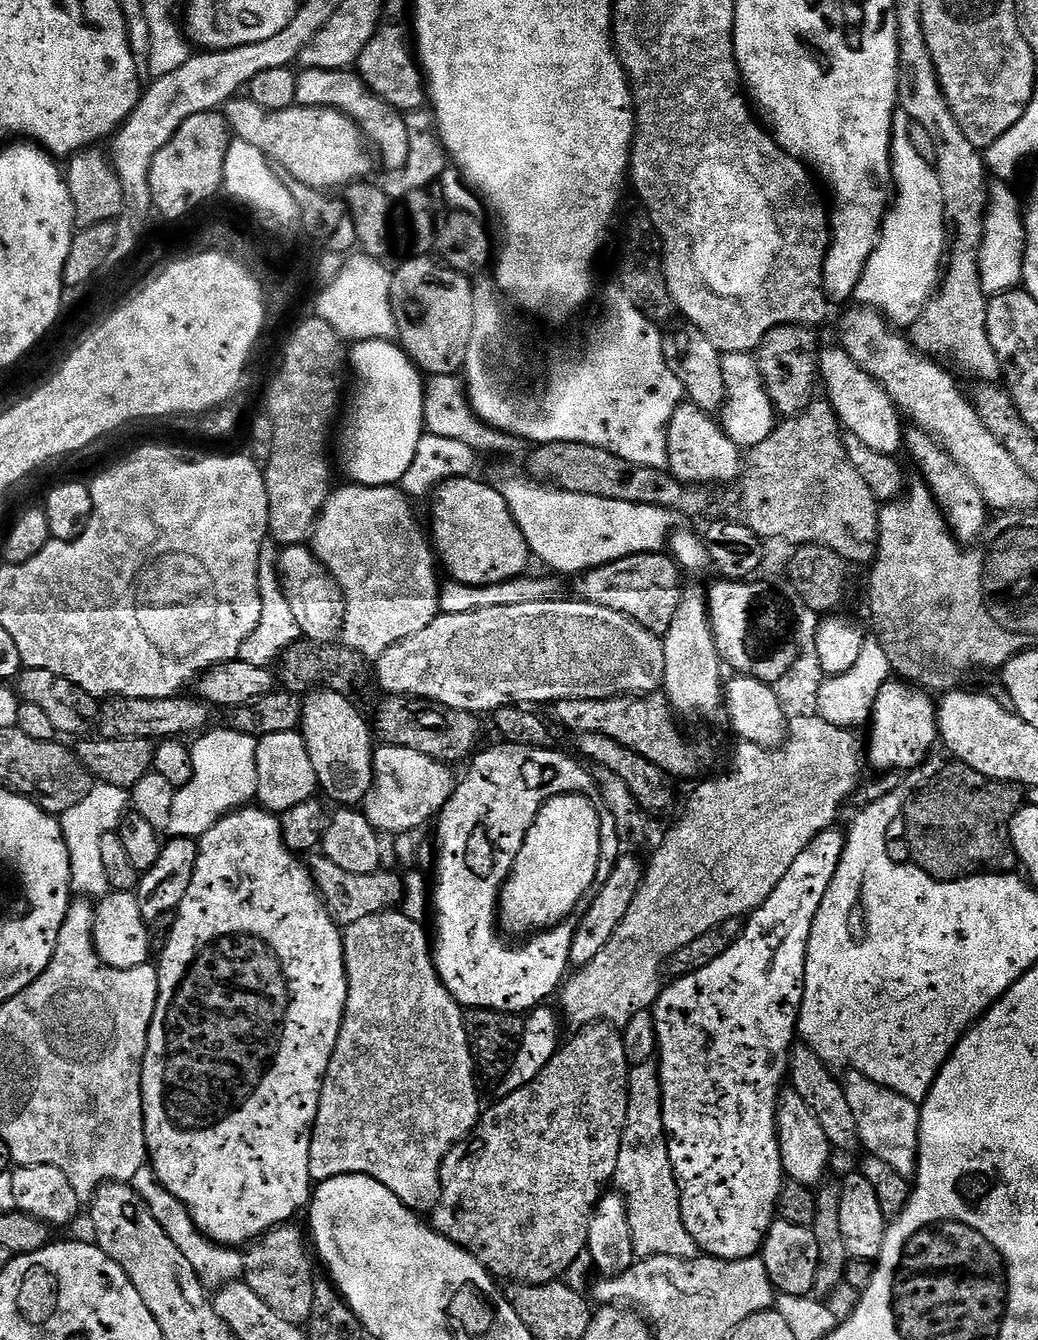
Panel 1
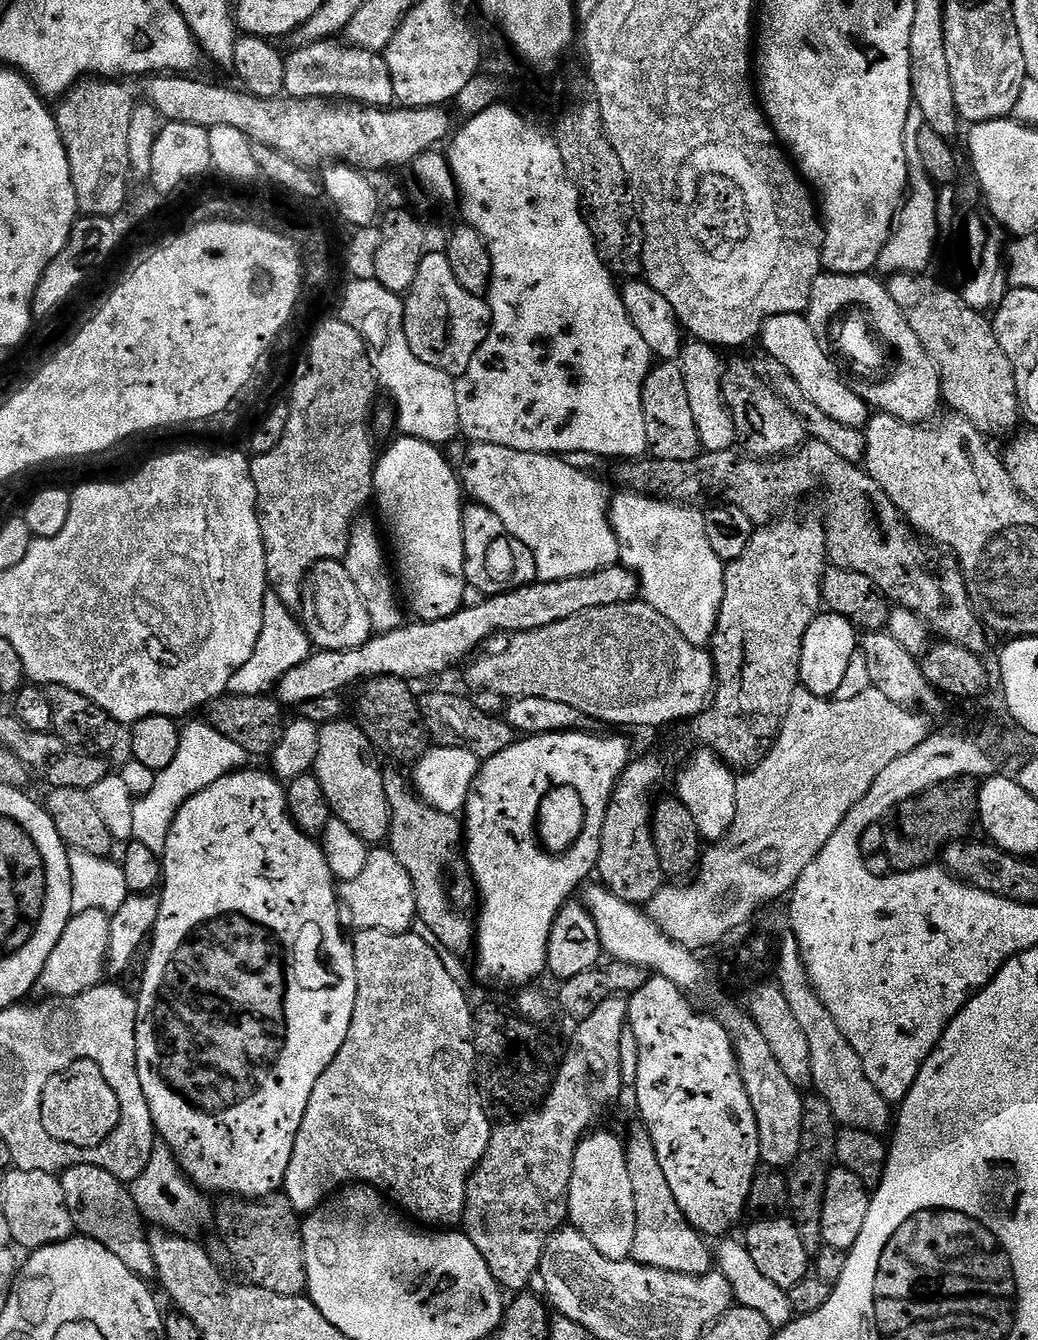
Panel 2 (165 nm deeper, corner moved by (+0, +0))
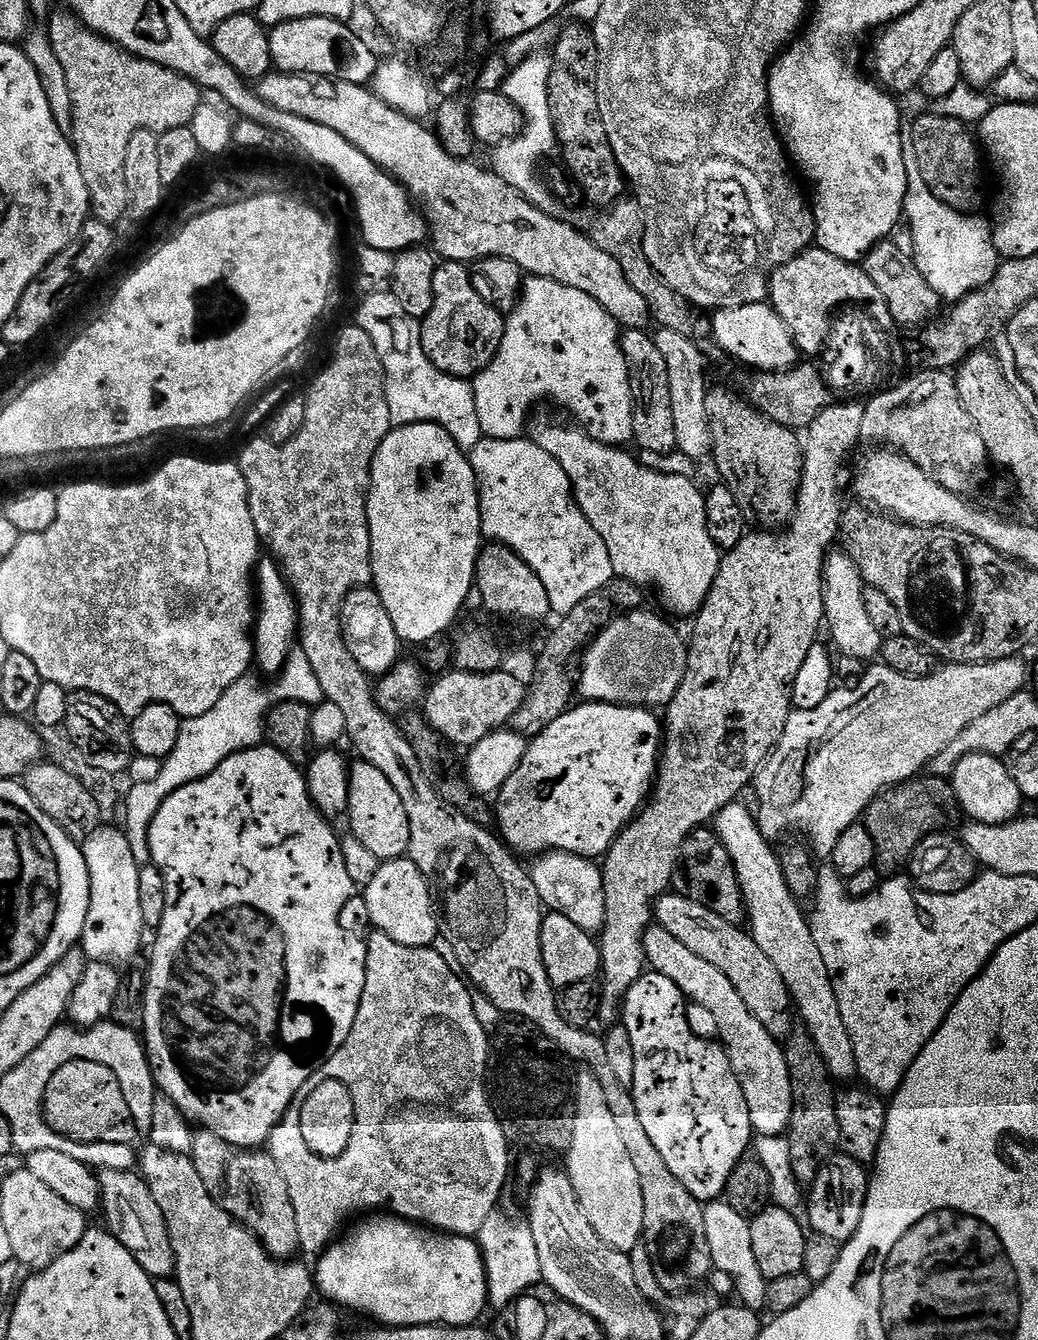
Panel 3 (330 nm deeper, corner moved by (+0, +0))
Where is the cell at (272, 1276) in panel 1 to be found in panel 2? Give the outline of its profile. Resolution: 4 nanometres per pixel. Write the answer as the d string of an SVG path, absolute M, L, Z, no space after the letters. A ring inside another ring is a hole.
M277 1194L263 1198L224 1198L214 1208L214 1228L220 1231L234 1263L240 1267L245 1281L262 1290L270 1290L283 1296L305 1295L308 1286L306 1254L304 1253L304 1230L302 1216L294 1210L287 1196Z

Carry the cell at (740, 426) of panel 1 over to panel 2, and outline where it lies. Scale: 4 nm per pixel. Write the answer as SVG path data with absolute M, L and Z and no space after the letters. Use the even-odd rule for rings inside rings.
M698 339L685 343L684 351L678 357L682 378L686 378L686 394L690 398L690 407L694 413L694 426L698 426L700 447L704 452L730 452L737 447L736 427L728 405L722 394L722 378L726 360L711 344L704 344Z

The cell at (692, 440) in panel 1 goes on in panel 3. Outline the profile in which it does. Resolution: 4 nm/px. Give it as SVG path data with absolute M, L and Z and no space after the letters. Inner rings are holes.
M629 328L621 335L620 348L628 363L630 386L632 387L632 405L634 406L634 444L635 447L645 448L656 456L664 456L676 452L678 437L674 431L674 410L670 407L670 374L666 374L666 360L658 351L655 339L642 328Z

